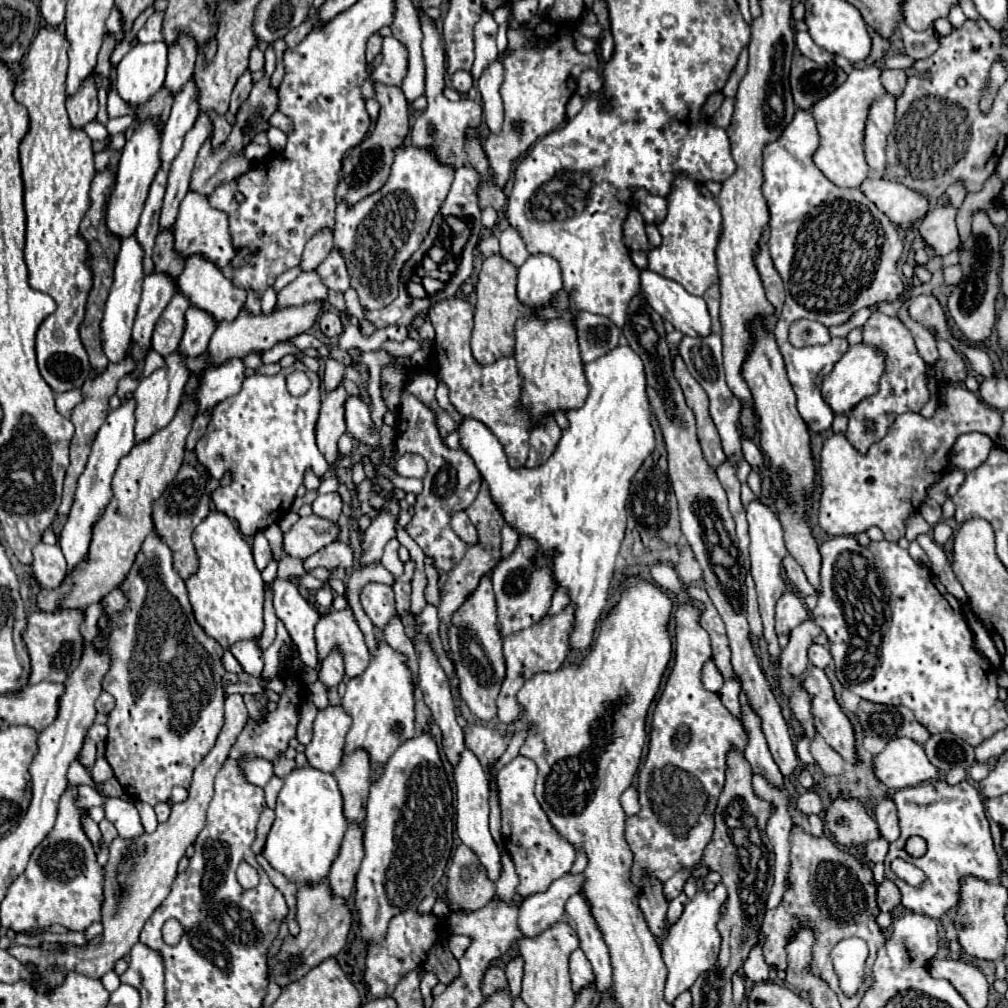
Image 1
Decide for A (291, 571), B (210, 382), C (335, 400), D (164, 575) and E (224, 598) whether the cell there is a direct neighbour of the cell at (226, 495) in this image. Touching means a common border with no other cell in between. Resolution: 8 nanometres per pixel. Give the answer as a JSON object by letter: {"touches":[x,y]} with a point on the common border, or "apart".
{"A":"apart","B":{"touches":[230,396]},"C":{"touches":[315,431]},"D":"apart","E":{"touches":[234,520]}}

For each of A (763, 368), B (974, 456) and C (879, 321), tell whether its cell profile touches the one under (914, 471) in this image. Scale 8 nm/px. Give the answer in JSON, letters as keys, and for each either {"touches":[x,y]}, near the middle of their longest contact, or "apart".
{"A":{"touches":[816,473]},"B":{"touches":[963,434]},"C":{"touches":[881,438]}}

